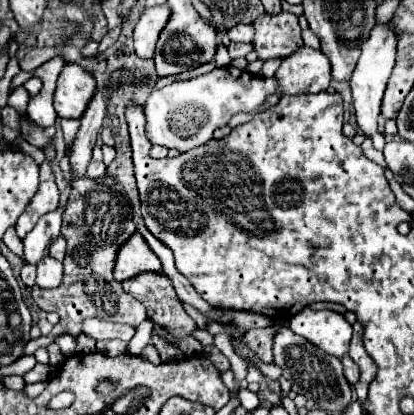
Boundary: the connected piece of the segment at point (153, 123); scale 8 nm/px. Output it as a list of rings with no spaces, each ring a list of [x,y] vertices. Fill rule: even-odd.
[[[231,65],[213,69],[211,73],[199,77],[173,81],[161,89],[155,89],[143,105],[143,113],[147,119],[147,139],[153,145],[163,145],[167,149],[185,153],[211,141],[213,131],[227,125],[233,115],[241,111],[257,111],[271,93],[277,93],[277,81],[273,77],[265,79]]]

